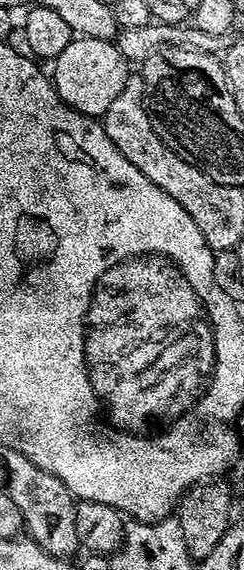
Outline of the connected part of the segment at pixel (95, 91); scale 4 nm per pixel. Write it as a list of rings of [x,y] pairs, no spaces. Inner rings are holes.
[[[87,36],[70,40],[68,46],[64,46],[64,54],[52,61],[52,68],[52,79],[58,97],[78,112],[95,118],[105,116],[116,94],[124,90],[128,75],[128,62],[120,54],[117,43]]]

